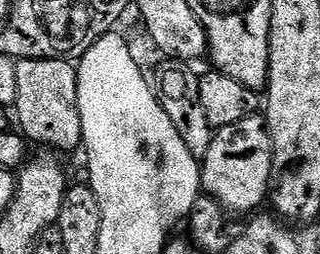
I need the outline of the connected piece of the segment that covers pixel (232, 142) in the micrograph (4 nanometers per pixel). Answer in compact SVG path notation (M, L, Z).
M257 113L234 125L219 128L212 136L210 149L202 156L200 181L205 196L211 197L229 213L252 211L260 207L270 195L274 183L272 135L263 114Z

